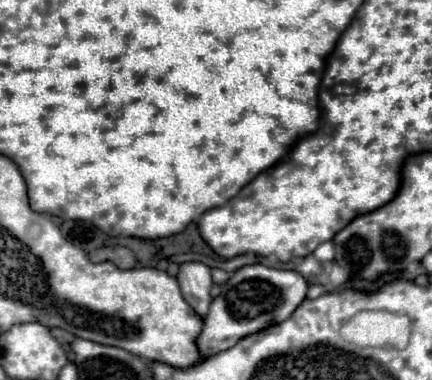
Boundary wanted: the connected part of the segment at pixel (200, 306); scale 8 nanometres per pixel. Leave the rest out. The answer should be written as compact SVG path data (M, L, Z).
M186 262L180 266L176 278L178 278L184 300L196 310L200 318L206 318L208 306L212 302L210 268L200 262Z

